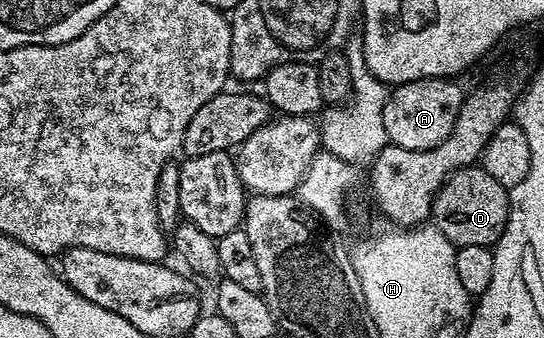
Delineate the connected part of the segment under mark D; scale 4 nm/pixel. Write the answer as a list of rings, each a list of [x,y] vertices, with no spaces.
[[[479,164],[462,166],[449,175],[439,193],[433,198],[432,225],[456,247],[492,247],[496,245],[506,226],[509,215],[508,191],[508,187],[488,175]]]

